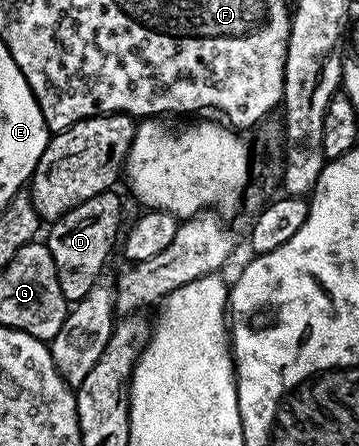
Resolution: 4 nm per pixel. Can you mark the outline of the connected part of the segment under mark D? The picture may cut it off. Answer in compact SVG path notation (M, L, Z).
M112 190L102 192L93 198L89 198L89 202L81 202L81 206L73 206L73 210L69 210L69 214L65 214L59 220L54 221L50 225L51 228L45 237L45 243L49 254L53 254L53 266L57 266L57 282L61 282L61 294L65 294L65 298L69 302L78 302L85 298L85 294L89 294L89 290L93 290L93 286L100 283L103 267L107 264L107 259L111 256L111 251L116 251L119 236L119 223L123 220L123 200L118 196L118 191Z

